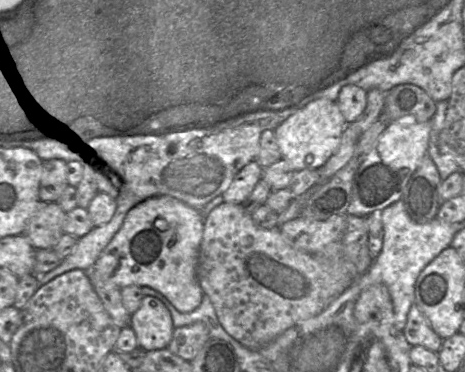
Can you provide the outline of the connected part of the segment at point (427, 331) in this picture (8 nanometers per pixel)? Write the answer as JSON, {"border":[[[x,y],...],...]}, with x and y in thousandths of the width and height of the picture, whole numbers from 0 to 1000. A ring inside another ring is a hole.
{"border":[[[895,815],[880,833],[867,895],[886,933],[903,927],[942,949],[953,925],[953,911],[927,882]]]}

